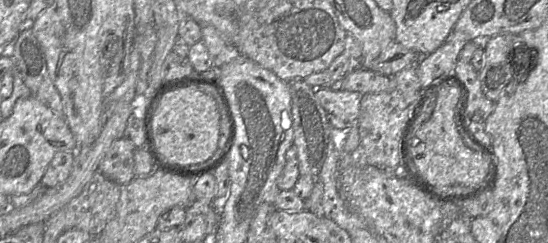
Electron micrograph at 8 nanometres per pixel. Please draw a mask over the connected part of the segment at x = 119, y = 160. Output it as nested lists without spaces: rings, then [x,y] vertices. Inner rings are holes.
[[[126,138],[115,140],[98,165],[98,170],[119,186],[134,180],[134,152],[136,147]]]

